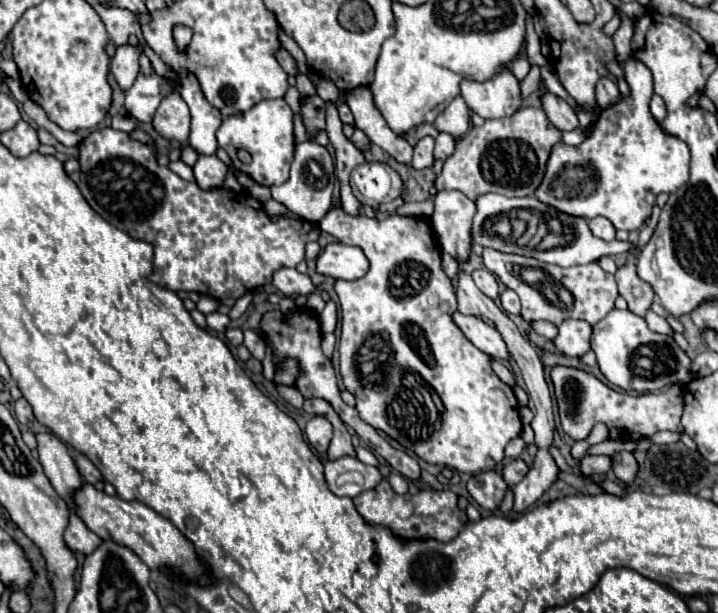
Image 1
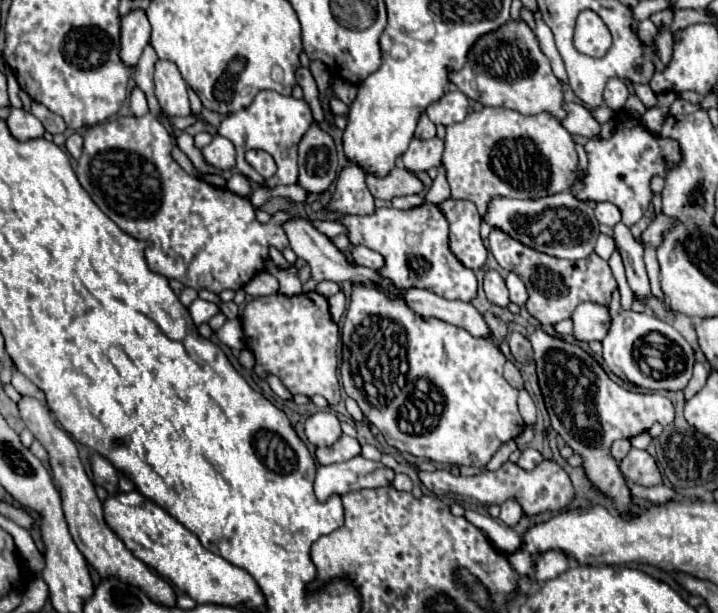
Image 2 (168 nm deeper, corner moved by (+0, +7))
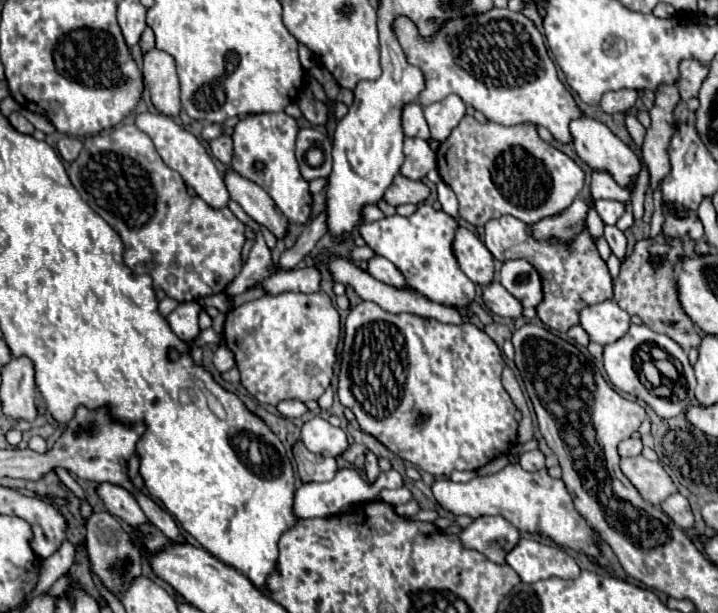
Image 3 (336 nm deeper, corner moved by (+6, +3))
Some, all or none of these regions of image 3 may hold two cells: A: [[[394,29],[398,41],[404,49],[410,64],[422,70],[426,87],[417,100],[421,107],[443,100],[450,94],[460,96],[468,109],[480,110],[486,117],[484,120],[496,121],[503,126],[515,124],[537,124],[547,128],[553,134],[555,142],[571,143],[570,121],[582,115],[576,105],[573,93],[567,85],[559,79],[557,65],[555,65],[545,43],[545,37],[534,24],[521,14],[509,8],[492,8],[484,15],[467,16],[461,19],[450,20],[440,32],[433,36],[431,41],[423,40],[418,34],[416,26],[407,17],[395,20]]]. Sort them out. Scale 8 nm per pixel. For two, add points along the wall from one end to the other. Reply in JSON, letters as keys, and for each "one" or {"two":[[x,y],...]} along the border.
{"A":"one"}

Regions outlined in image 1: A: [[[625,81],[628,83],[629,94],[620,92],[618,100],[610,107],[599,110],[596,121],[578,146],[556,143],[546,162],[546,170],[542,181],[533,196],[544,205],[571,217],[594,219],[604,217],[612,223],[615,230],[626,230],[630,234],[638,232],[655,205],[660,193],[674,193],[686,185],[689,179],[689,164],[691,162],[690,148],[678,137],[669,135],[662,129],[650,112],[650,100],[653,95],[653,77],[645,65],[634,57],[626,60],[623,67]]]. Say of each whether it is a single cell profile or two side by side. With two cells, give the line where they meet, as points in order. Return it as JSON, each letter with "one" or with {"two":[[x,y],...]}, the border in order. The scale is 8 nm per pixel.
{"A":"one"}

